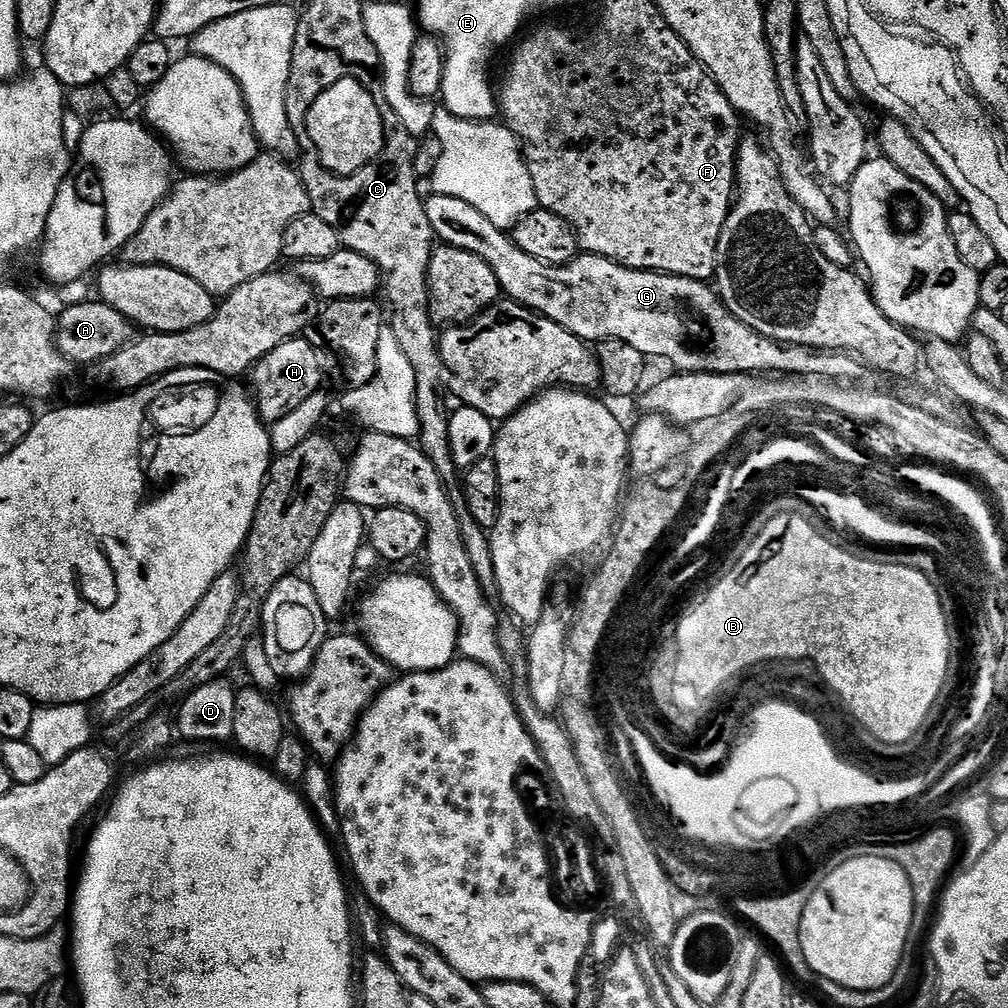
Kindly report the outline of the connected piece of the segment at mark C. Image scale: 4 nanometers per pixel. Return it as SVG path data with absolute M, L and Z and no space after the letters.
M381 103L380 112L384 118L384 148L368 165L349 176L335 176L323 168L315 154L304 154L299 157L298 171L315 216L334 226L341 245L347 251L370 258L370 262L374 262L383 273L382 284L386 292L388 288L388 304L392 307L390 326L394 330L394 338L398 338L398 346L402 346L402 354L406 354L416 375L414 399L416 417L420 423L418 447L426 454L426 458L430 458L430 462L434 462L434 470L438 470L448 490L458 526L462 530L466 554L470 554L470 566L474 566L474 574L478 576L484 595L492 598L497 595L492 542L486 529L474 522L466 506L464 489L458 483L458 469L451 454L449 413L444 412L444 400L440 397L442 377L445 375L444 363L440 357L438 328L432 323L428 310L428 267L431 264L434 237L430 218L426 218L425 197L420 196L416 189L418 177L412 165L418 140L410 134L410 130L406 130L406 126L402 126L398 114L394 114L388 104Z

